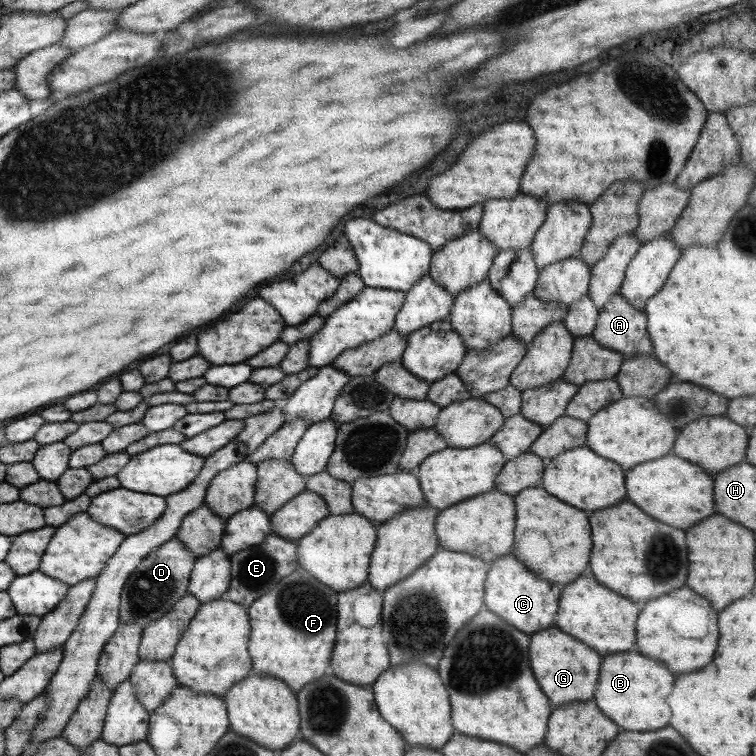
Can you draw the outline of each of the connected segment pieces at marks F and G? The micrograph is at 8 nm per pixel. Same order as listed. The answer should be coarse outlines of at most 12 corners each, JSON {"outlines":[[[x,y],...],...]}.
{"outlines":[[[297,566],[246,610],[252,670],[330,666],[337,592]],[[555,626],[529,668],[553,706],[591,700],[597,652]]]}

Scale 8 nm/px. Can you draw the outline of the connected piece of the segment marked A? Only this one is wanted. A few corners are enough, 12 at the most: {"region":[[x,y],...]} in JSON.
{"region":[[619,292],[590,334],[623,358],[652,354],[644,311]]}

